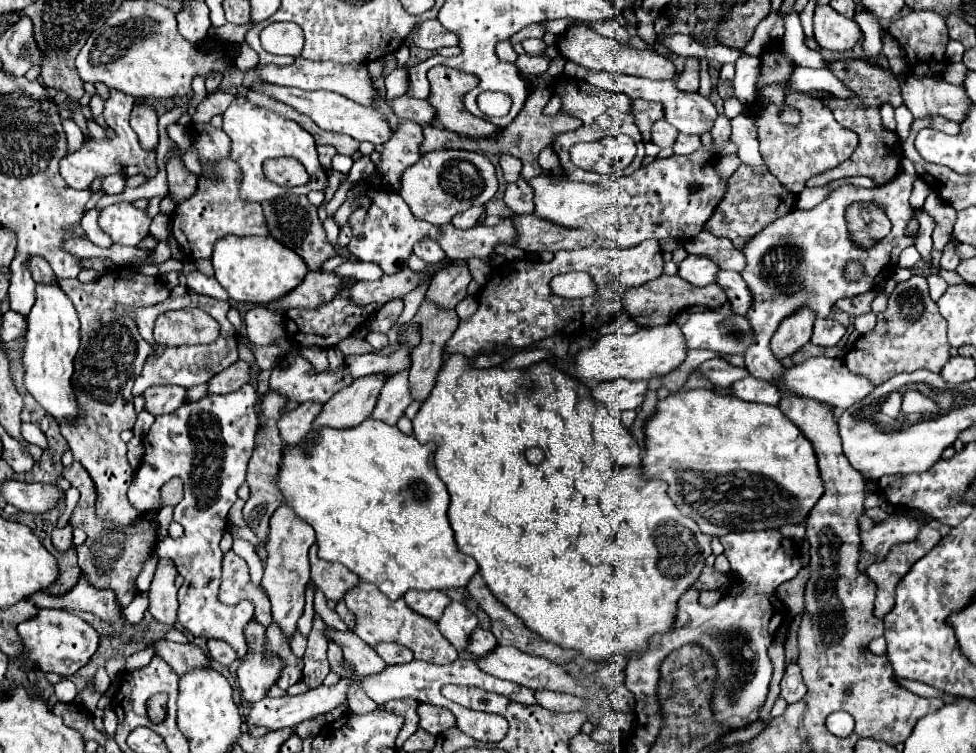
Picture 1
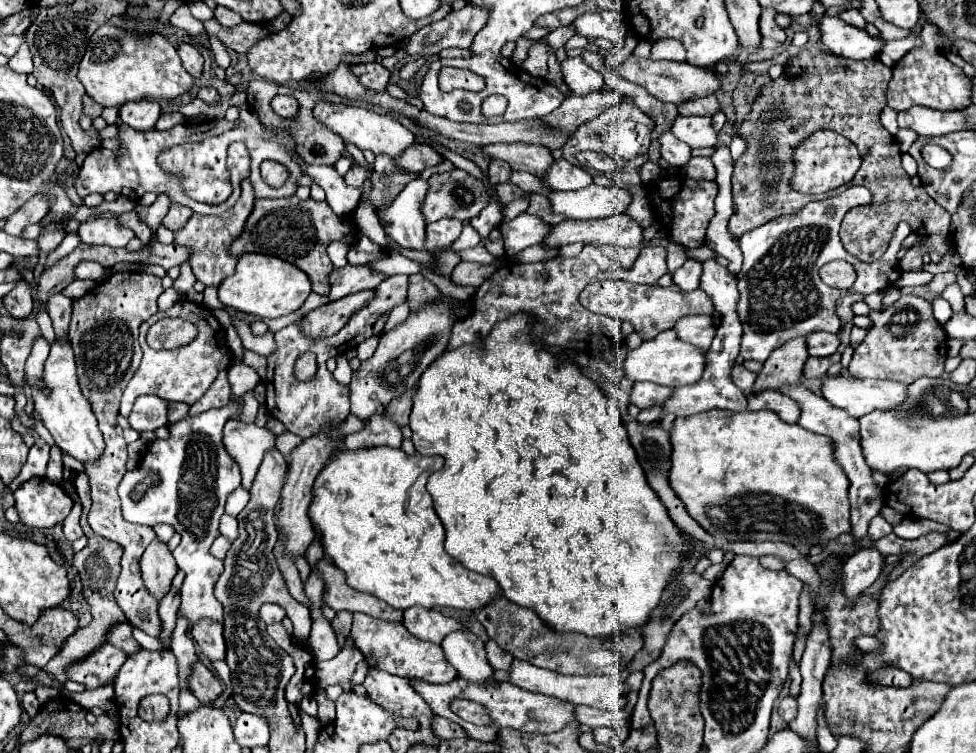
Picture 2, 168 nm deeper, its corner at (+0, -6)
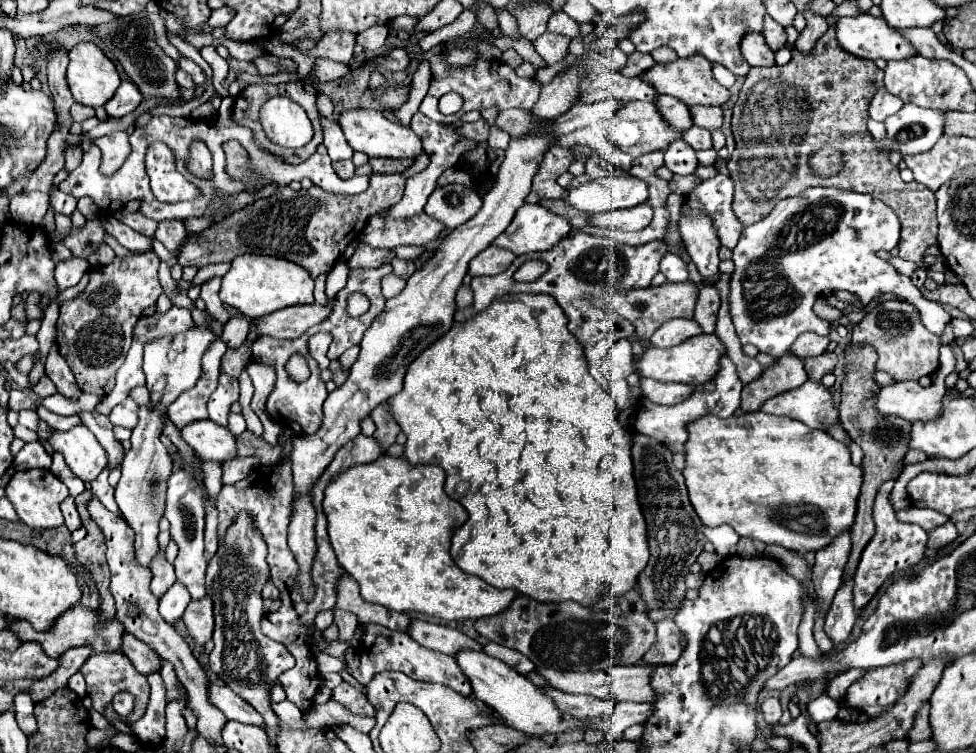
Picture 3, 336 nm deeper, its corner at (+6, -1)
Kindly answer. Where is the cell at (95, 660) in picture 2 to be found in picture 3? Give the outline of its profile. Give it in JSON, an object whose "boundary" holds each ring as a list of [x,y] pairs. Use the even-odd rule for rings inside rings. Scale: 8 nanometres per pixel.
{"boundary":[[[92,654],[86,664],[82,666],[80,670],[86,678],[86,684],[88,684],[88,696],[92,700],[92,706],[96,712],[104,714],[106,712],[106,706],[110,704],[110,700],[114,698],[116,692],[122,692],[122,690],[128,690],[136,696],[136,710],[128,716],[128,718],[120,718],[120,722],[124,724],[134,724],[140,716],[144,716],[146,712],[146,706],[148,706],[148,692],[150,692],[150,684],[146,680],[146,676],[142,674],[136,674],[136,668],[132,666],[132,662],[124,656],[124,654]]]}

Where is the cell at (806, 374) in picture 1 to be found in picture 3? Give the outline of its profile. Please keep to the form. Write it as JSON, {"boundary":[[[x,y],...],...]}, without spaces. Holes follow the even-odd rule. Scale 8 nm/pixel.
{"boundary":[[[942,346],[940,348],[940,368],[938,368],[936,380],[928,388],[920,386],[918,382],[896,382],[892,386],[882,386],[880,388],[880,394],[876,398],[876,408],[882,414],[896,414],[896,416],[900,416],[904,420],[910,420],[910,422],[916,422],[916,420],[928,422],[928,420],[940,418],[940,414],[942,414],[942,398],[946,394],[944,378],[950,372],[954,372],[954,366],[956,366],[956,358],[952,354],[952,348],[950,346]]]}

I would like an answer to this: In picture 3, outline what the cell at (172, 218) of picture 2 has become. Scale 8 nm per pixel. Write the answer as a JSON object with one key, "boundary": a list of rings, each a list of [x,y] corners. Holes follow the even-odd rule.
{"boundary":[[[160,222],[158,224],[158,230],[156,230],[156,236],[154,236],[158,242],[162,242],[170,252],[178,254],[178,250],[182,248],[182,244],[188,240],[188,230],[182,222]]]}

